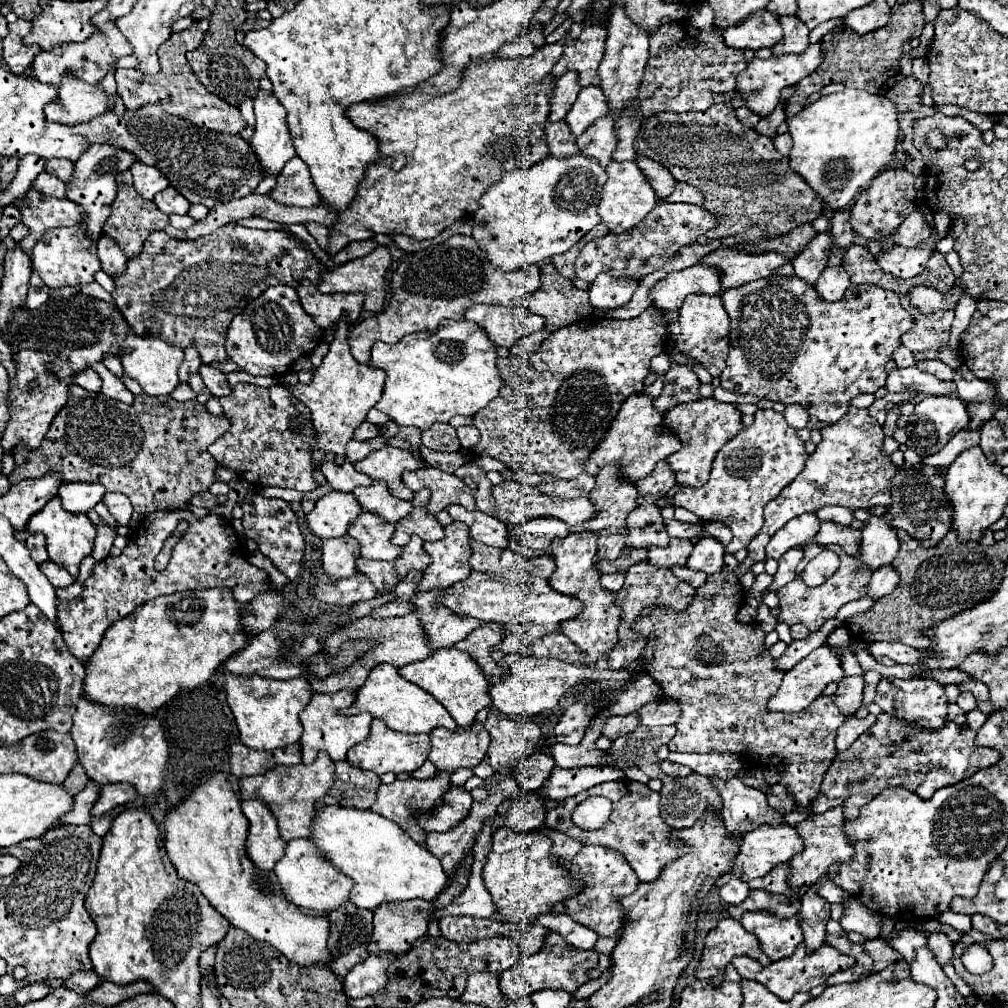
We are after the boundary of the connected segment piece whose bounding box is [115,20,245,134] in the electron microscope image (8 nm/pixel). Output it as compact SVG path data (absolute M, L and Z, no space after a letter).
M197 20L191 28L171 34L171 38L159 48L161 72L157 76L141 76L135 70L117 70L115 72L117 94L121 96L125 108L133 112L145 104L159 104L167 114L183 118L185 122L197 128L217 134L239 134L245 128L245 120L241 118L239 108L221 102L221 98L211 98L211 94L199 84L195 74L191 74L191 66L185 58L189 50L197 50L201 46L207 28L209 28L209 20Z

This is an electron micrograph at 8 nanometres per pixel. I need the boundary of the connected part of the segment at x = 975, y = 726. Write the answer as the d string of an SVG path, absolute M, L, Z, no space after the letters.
M971 710L971 712L967 712L967 726L969 726L973 732L977 732L983 724L985 724L985 714L983 714L981 710Z

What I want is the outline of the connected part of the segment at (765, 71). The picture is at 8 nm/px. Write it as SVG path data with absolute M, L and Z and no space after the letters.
M809 44L805 54L785 54L783 58L771 56L769 60L755 58L753 62L749 62L747 70L739 76L737 94L745 98L745 108L749 108L753 114L757 114L761 118L767 118L775 110L775 106L779 104L781 90L785 86L797 84L799 80L803 80L805 76L815 72L819 64L821 64L821 48L819 48L819 44Z

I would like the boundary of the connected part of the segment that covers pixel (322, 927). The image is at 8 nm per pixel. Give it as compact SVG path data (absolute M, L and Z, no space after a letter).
M213 774L203 780L183 804L167 814L165 828L165 850L177 868L179 878L193 882L211 906L231 922L231 926L245 930L255 940L269 942L297 966L331 964L333 958L327 948L329 918L303 914L285 898L275 874L261 870L247 856L245 842L249 822L243 816L241 802L237 800L225 774Z

